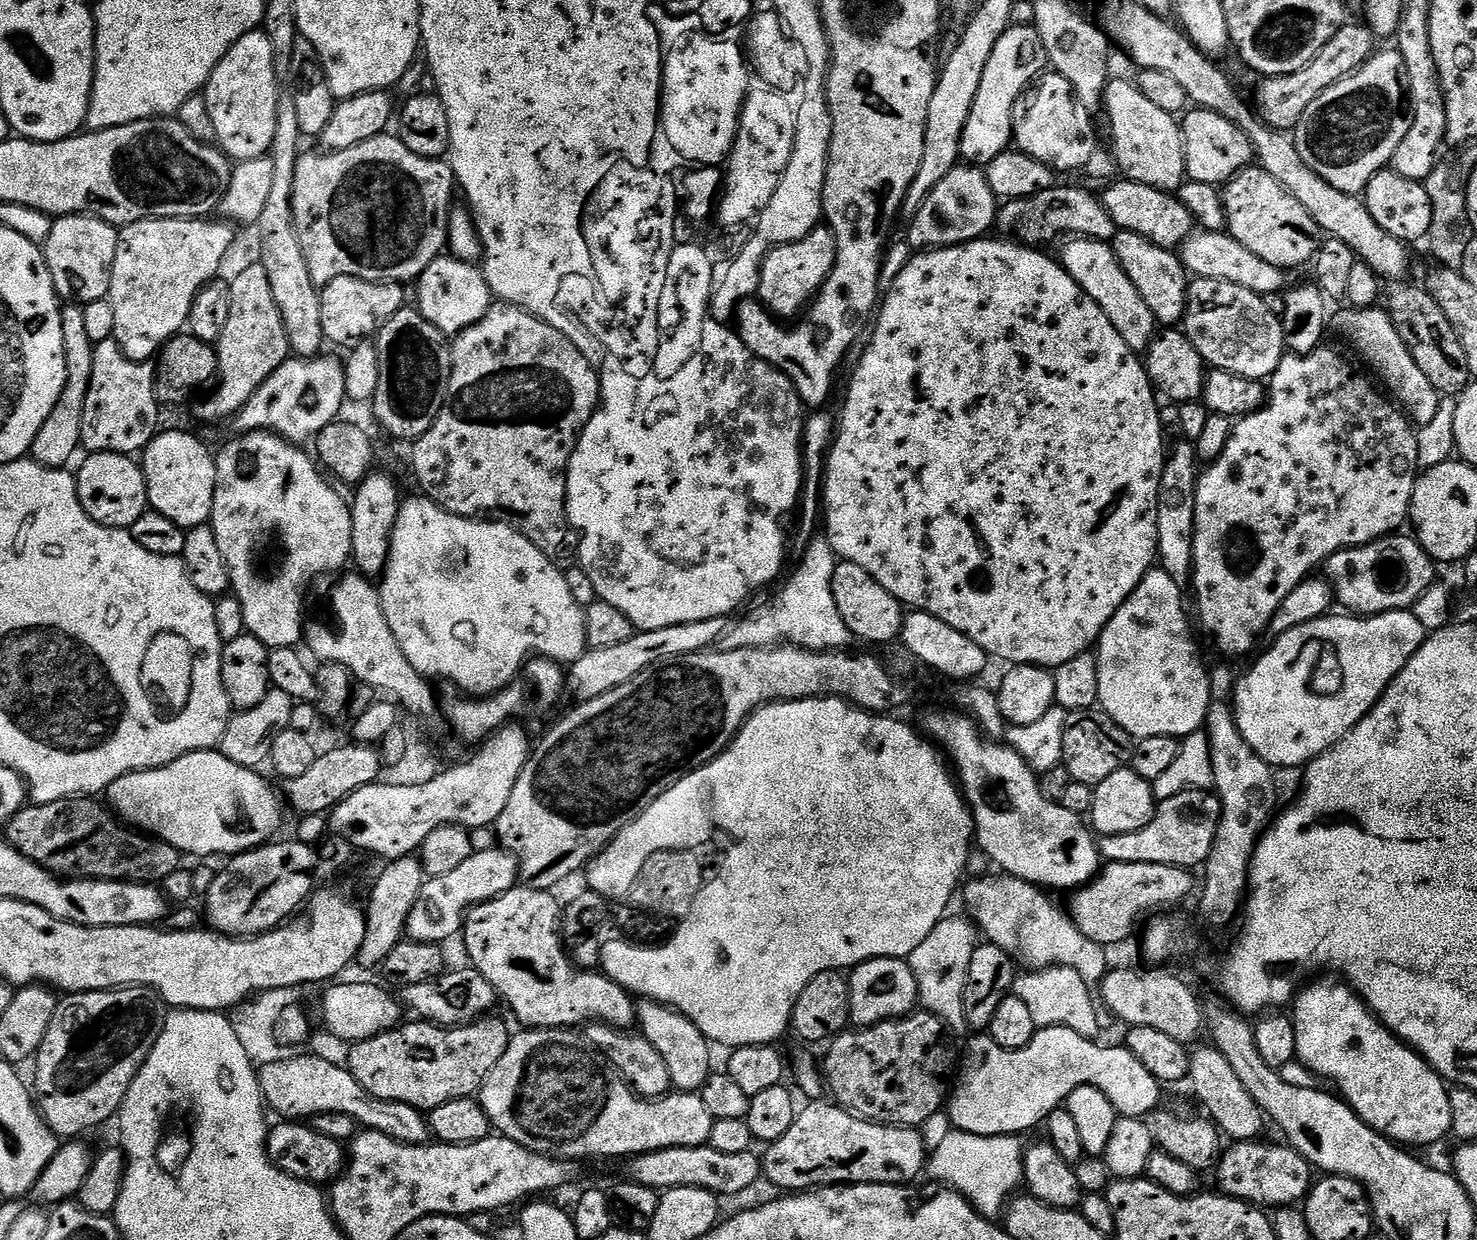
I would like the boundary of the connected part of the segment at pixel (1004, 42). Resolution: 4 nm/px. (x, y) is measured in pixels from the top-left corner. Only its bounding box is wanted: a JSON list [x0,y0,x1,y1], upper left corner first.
[959,27,1042,166]

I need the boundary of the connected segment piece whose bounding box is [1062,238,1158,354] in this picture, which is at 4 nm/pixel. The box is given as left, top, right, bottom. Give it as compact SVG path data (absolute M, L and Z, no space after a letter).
M1083 238L1072 243L1076 244L1068 244L1064 248L1064 260L1062 259L1064 272L1099 306L1125 346L1133 353L1143 353L1154 338L1158 325L1156 319L1152 317L1152 311L1148 309L1146 302L1142 302L1138 290L1134 290L1134 286L1117 263L1111 243Z

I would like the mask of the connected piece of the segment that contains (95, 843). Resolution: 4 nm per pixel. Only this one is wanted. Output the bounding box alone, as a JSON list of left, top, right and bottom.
[6,798,182,885]

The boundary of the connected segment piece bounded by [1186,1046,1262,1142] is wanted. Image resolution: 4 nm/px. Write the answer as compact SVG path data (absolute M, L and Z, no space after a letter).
M1211 1046L1200 1047L1193 1047L1187 1057L1186 1080L1187 1083L1192 1083L1193 1094L1196 1095L1197 1102L1204 1107L1203 1115L1211 1120L1227 1139L1229 1136L1229 1141L1255 1141L1259 1137L1256 1135L1260 1132L1260 1120L1262 1121L1260 1109L1244 1089L1242 1082L1238 1082L1238 1074L1234 1074L1234 1070L1226 1062L1226 1058L1222 1058L1219 1050Z

